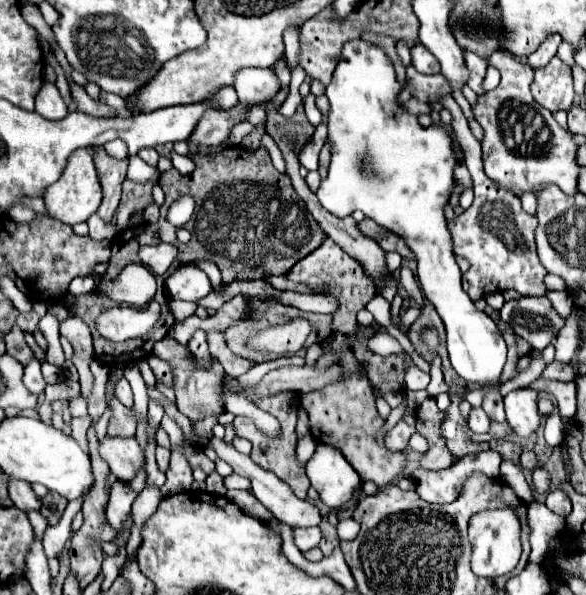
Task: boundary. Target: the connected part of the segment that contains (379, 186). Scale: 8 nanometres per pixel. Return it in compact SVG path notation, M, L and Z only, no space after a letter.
M351 40L345 44L333 80L325 92L331 102L329 138L333 142L333 150L331 150L333 156L331 156L329 174L317 190L317 198L321 206L329 210L333 216L345 218L347 214L361 210L365 212L367 218L375 220L383 228L405 238L407 246L417 258L417 278L423 296L429 302L433 302L435 310L445 322L451 366L459 376L465 376L466 381L477 382L481 384L483 390L487 390L483 398L483 410L491 420L505 422L503 396L499 394L499 384L501 384L501 372L507 358L507 346L497 324L485 312L477 310L461 288L461 270L455 262L451 236L443 214L443 206L449 202L449 192L453 188L453 166L457 164L457 160L453 160L451 136L443 126L421 128L417 116L409 114L399 104L397 100L399 92L401 92L401 84L395 78L393 64L381 48L365 40Z

